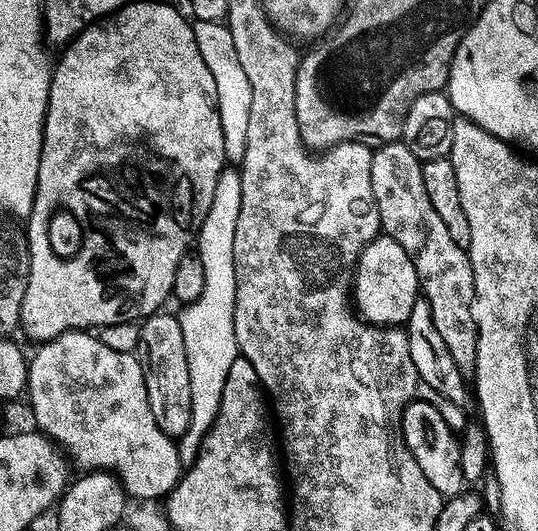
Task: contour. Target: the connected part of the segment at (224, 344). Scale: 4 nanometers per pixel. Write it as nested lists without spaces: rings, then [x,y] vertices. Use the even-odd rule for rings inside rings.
[[[226,168],[218,176],[214,200],[194,238],[195,249],[205,268],[205,287],[196,302],[185,305],[178,314],[182,340],[186,340],[186,360],[190,364],[190,424],[178,439],[180,461],[184,464],[196,461],[202,440],[218,416],[226,372],[230,372],[230,364],[234,364],[238,356],[234,336],[234,231],[238,229],[238,208],[242,208],[240,172],[236,168]]]

